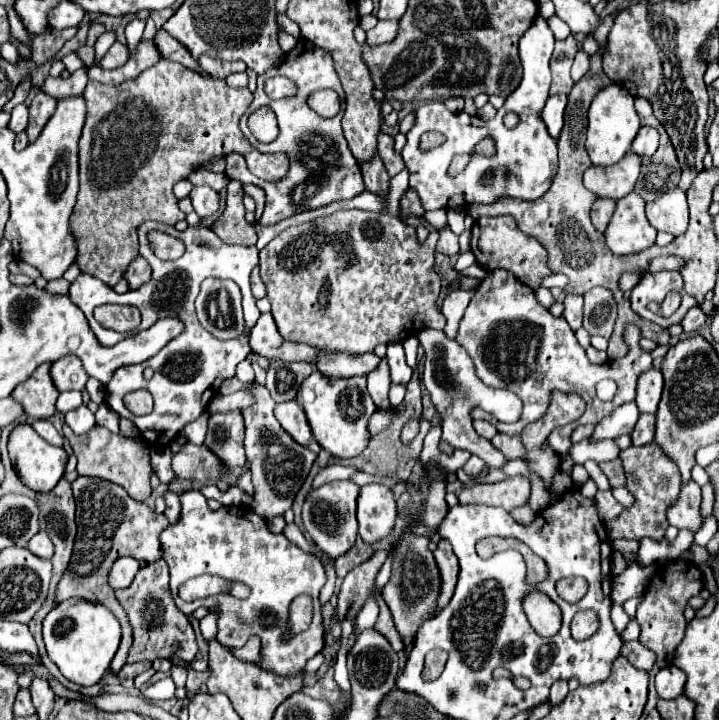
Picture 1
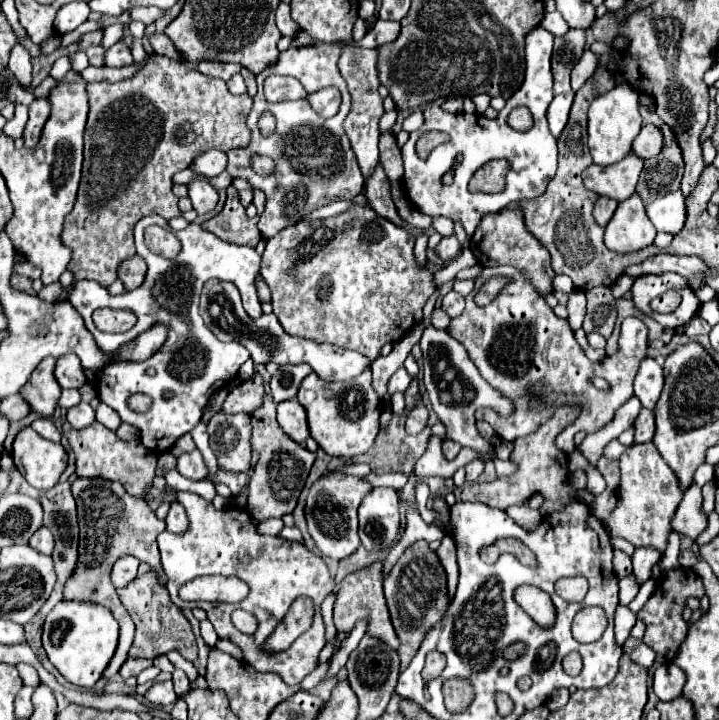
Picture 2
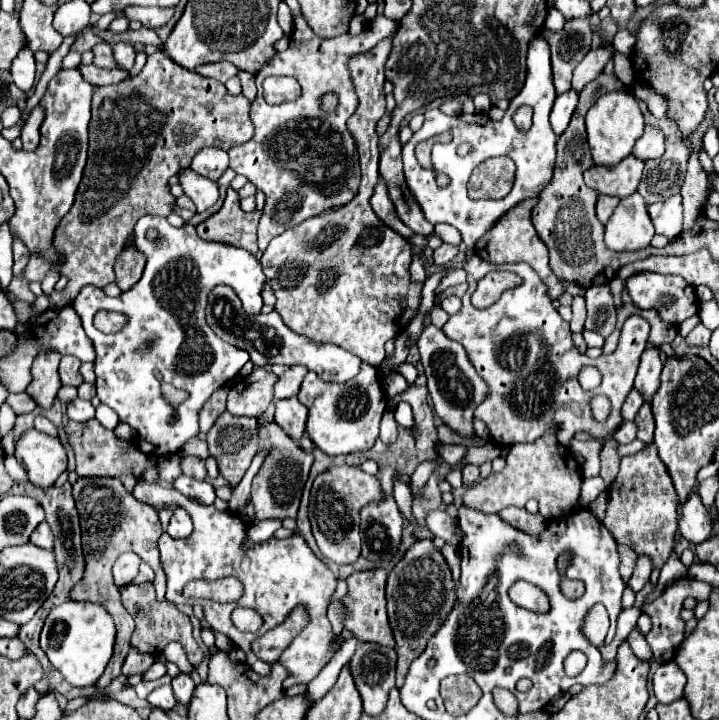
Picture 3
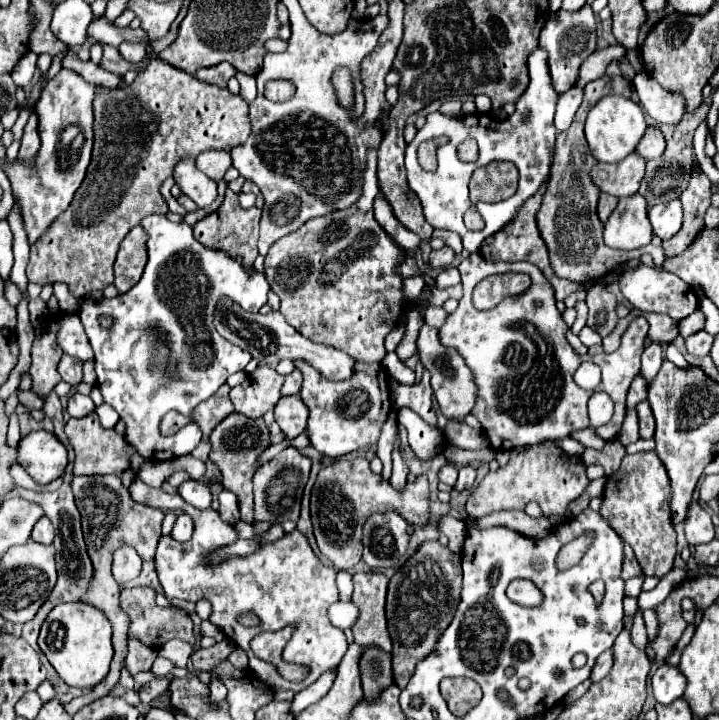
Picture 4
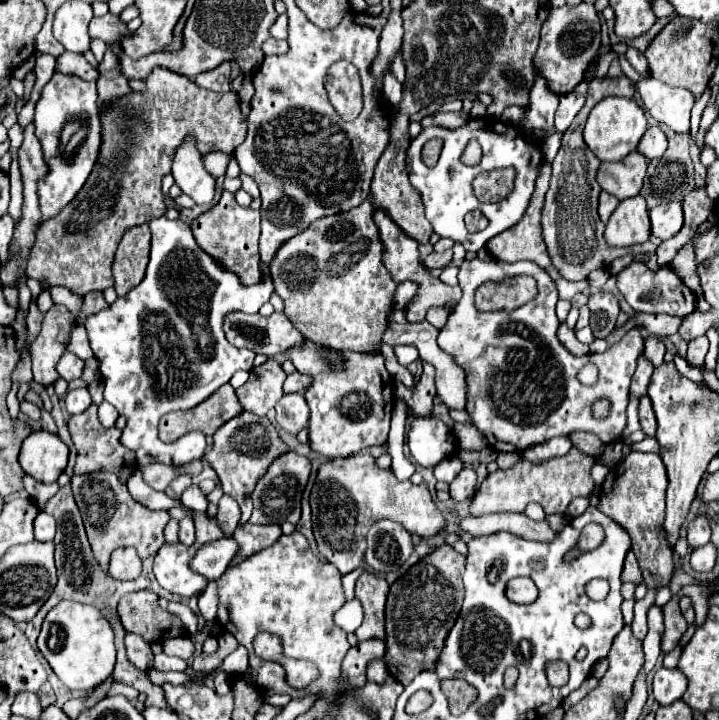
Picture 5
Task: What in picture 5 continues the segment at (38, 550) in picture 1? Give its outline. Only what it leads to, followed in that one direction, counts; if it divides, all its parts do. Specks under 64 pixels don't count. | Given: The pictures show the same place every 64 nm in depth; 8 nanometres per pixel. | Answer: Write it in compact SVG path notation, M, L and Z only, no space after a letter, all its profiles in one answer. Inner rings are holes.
M38 512L38 518L34 520L34 536L40 542L48 542L52 540L56 534L56 522L54 516L46 514L46 512Z

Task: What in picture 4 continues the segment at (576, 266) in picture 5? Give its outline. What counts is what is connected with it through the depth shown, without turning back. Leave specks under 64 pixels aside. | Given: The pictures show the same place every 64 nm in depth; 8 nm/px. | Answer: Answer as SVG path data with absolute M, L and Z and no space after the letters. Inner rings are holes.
M612 78L610 84L586 84L584 86L584 102L576 112L576 118L572 126L566 132L560 132L556 136L556 148L550 168L550 180L544 194L542 208L538 212L538 228L540 234L548 246L550 252L550 264L554 272L560 278L580 282L580 284L592 284L608 276L614 268L620 264L640 258L642 254L652 255L655 258L655 266L662 265L662 247L649 244L638 250L612 250L602 240L604 224L600 222L596 214L596 202L600 190L592 184L590 170L596 164L592 158L592 152L588 148L588 142L584 138L584 120L588 110L606 94L620 94L620 96L632 96L632 82L626 82L624 78Z

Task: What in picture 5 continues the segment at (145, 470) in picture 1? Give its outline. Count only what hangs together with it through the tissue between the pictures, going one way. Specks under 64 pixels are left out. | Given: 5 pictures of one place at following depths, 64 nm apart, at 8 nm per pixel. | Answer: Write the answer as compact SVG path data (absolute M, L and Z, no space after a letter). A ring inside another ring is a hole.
M92 404L88 410L82 414L76 414L70 418L68 428L74 440L74 446L78 450L74 474L92 474L92 472L112 472L116 474L122 482L128 480L128 476L136 470L136 456L128 448L120 444L120 430L116 426L104 428L96 416L96 404Z

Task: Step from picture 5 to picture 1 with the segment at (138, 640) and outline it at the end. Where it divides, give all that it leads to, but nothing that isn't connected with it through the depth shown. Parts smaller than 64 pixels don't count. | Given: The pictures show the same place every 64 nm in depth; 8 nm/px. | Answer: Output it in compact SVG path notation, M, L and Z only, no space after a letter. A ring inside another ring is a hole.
M126 662L124 668L118 672L118 678L120 680L126 680L126 678L136 678L140 672L152 668L152 662Z

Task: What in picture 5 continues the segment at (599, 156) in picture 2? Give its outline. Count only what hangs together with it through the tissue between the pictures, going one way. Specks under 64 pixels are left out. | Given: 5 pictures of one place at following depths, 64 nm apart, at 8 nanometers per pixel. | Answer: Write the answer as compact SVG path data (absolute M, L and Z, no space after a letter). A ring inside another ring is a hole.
M610 96L598 102L590 112L584 128L584 142L592 150L592 154L598 156L602 162L618 162L624 156L628 156L632 150L636 150L646 128L648 124L646 124L644 110L634 100Z

